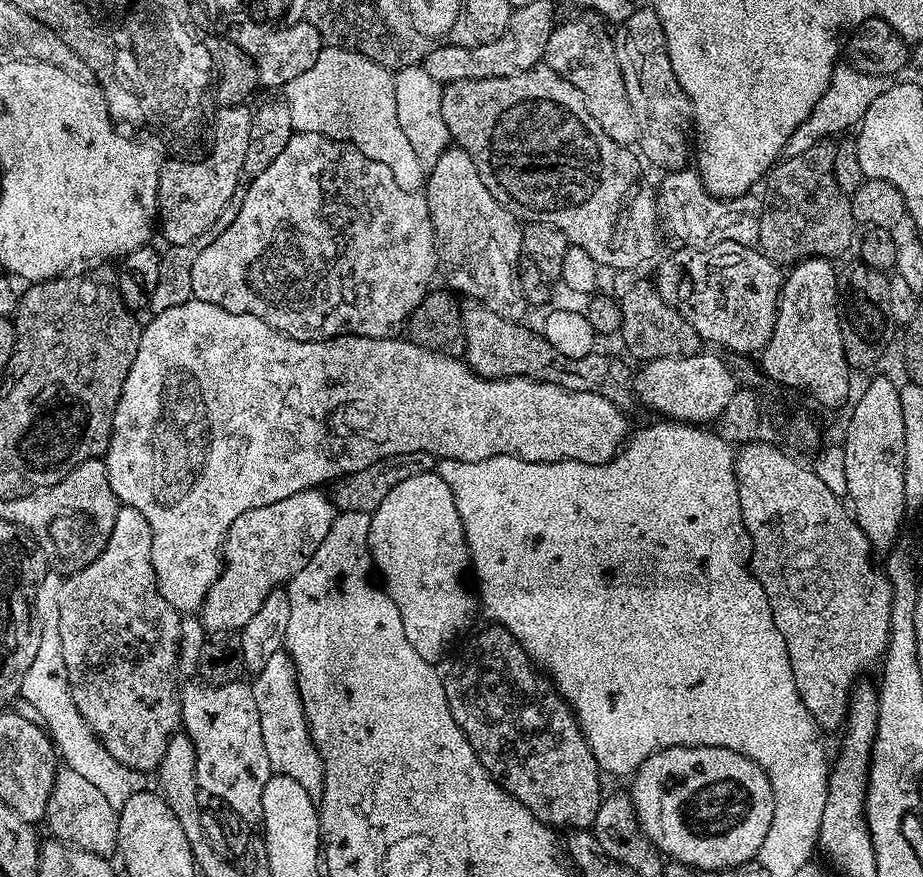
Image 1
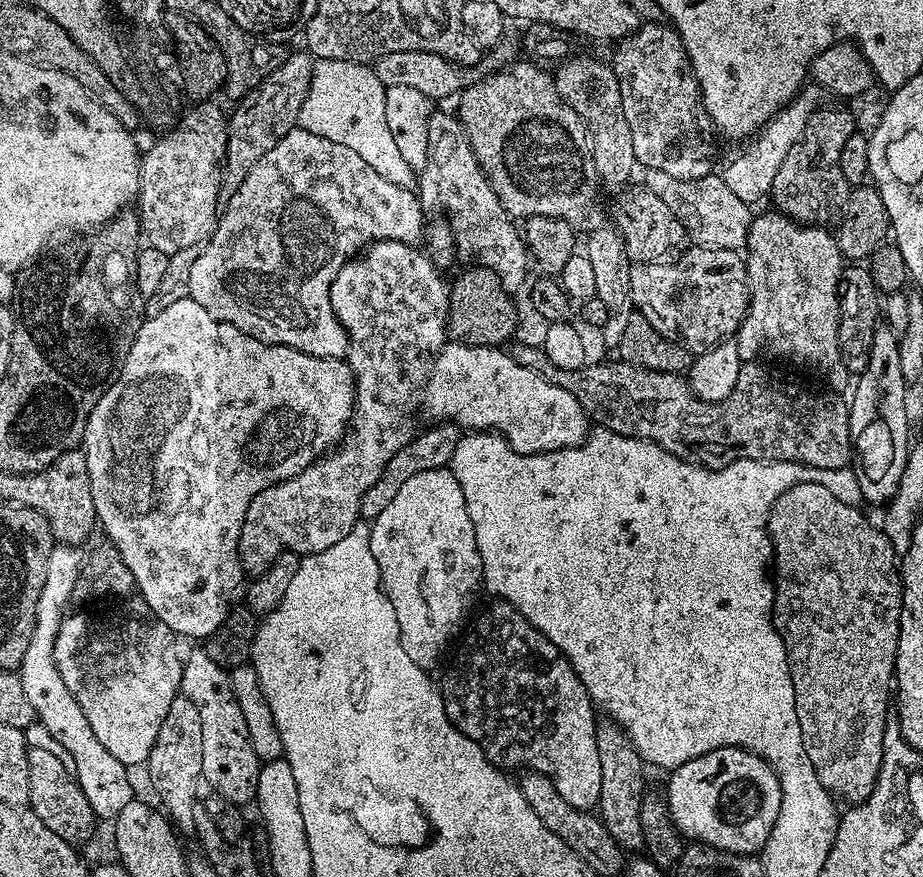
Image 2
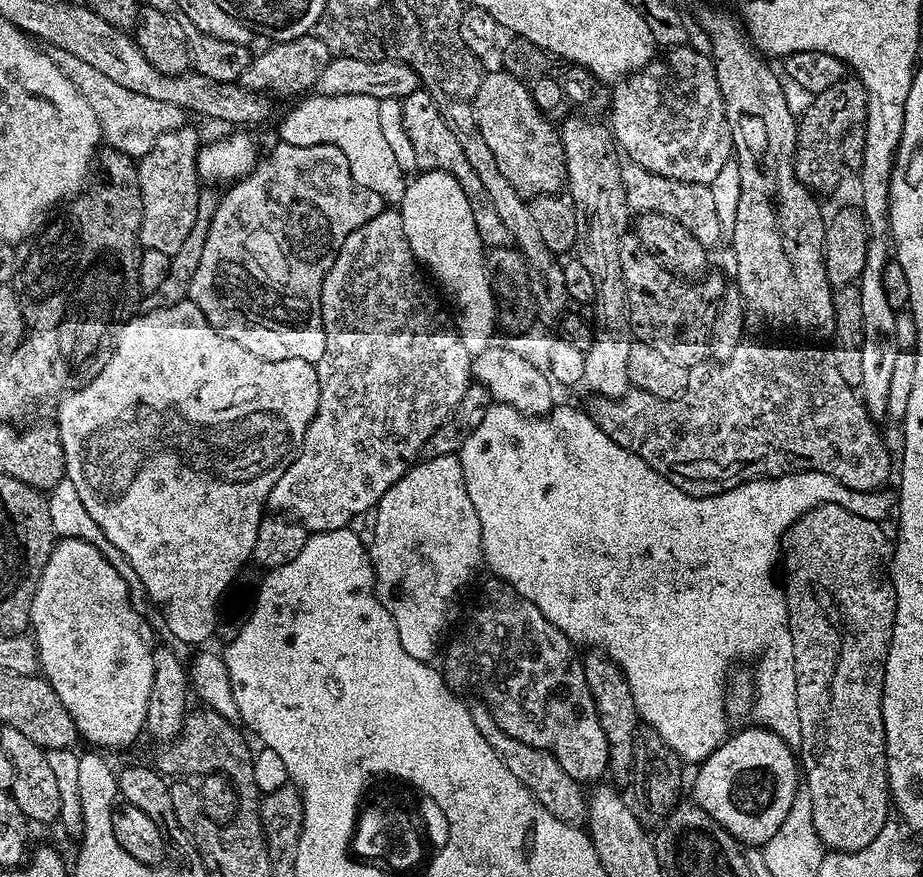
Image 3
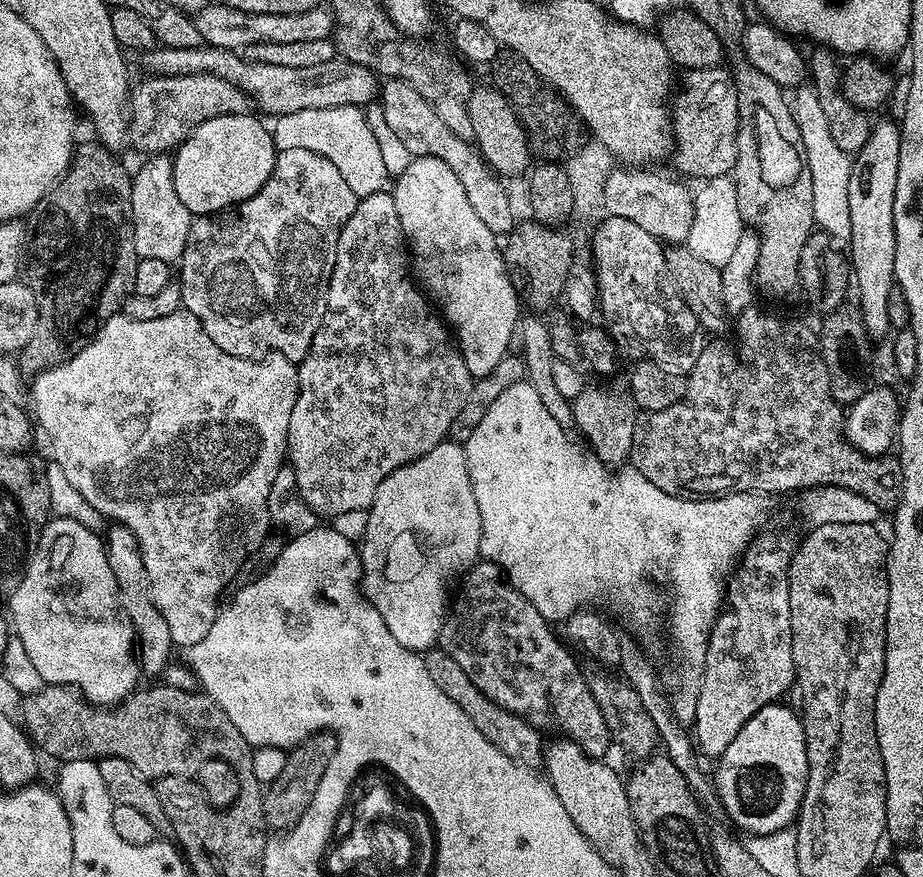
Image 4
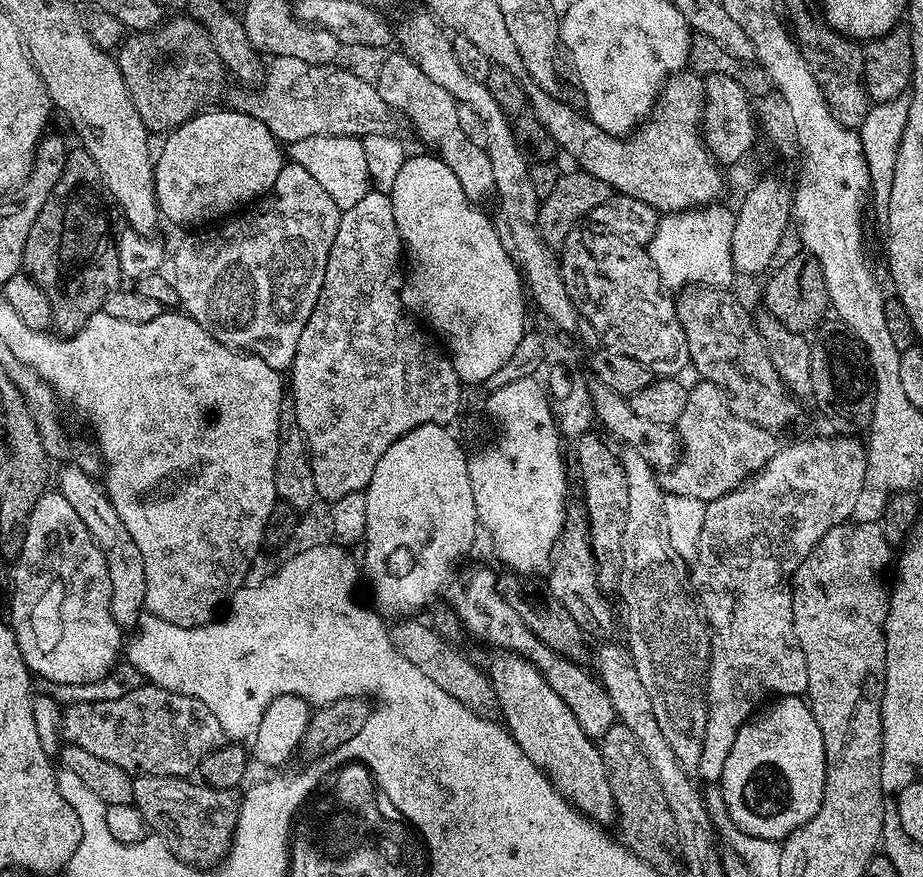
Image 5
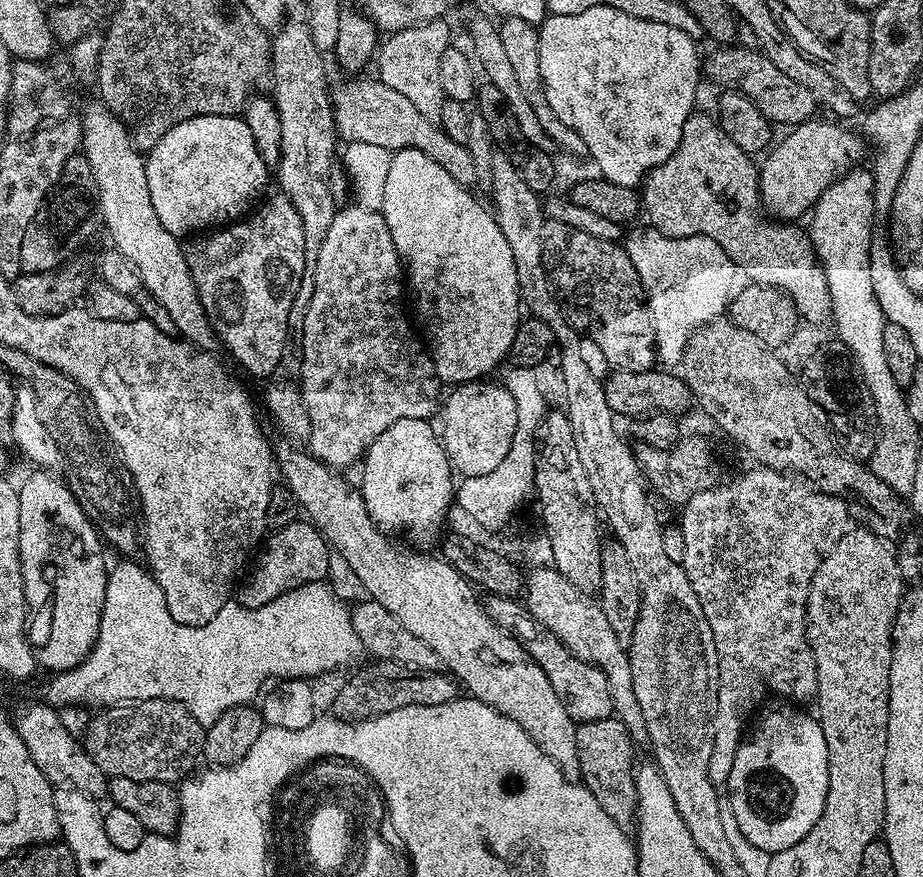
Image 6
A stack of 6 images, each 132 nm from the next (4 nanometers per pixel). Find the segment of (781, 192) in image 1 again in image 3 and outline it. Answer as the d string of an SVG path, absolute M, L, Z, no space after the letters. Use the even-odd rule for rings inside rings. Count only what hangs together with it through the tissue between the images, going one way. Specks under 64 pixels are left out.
M845 78L834 82L830 90L822 90L811 97L812 100L804 108L804 113L799 113L796 125L796 153L792 161L796 177L804 183L809 192L832 192L840 184L840 172L842 173L842 138L848 129L863 125L868 116L868 95L858 78Z

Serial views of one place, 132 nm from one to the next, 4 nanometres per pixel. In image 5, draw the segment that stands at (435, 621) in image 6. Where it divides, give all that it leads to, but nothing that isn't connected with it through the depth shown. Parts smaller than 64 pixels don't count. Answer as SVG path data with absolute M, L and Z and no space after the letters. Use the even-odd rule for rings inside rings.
M503 650L491 654L486 673L511 740L534 766L544 769L548 781L572 801L581 817L593 820L597 826L608 826L611 820L613 823L617 819L616 803L597 741L578 726L578 718L570 714L570 706L554 694L554 686L546 682L544 675L529 660Z

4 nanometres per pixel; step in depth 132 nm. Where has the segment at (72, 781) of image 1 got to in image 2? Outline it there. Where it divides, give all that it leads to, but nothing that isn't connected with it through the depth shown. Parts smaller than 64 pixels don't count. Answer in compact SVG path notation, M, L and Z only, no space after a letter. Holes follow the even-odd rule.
M29 747L28 769L30 770L30 798L28 804L58 834L58 838L69 842L84 842L93 835L92 827L98 824L95 813L92 812L86 794L79 788L73 772L62 766L62 761L47 750Z

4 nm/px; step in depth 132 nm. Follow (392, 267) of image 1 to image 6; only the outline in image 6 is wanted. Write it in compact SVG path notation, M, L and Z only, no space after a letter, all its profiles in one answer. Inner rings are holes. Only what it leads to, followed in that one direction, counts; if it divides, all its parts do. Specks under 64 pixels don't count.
M277 195L273 200L265 199L247 218L217 227L207 234L197 235L187 241L189 244L183 245L184 257L190 266L198 298L206 310L212 329L216 331L219 343L228 347L229 354L250 375L261 378L271 376L273 370L284 361L286 355L284 347L288 344L288 323L291 322L292 312L294 313L296 308L296 295L300 284L306 278L306 268L304 272L306 243L302 218L299 217L298 210L291 204L288 196Z

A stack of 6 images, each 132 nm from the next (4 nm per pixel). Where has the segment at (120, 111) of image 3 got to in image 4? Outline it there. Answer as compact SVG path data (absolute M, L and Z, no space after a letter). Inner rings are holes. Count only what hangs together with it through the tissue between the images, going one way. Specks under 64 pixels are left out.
M210 74L193 76L157 76L144 78L130 92L130 123L128 138L131 147L143 154L168 154L202 122L219 116L245 114L250 108L250 97L238 86Z

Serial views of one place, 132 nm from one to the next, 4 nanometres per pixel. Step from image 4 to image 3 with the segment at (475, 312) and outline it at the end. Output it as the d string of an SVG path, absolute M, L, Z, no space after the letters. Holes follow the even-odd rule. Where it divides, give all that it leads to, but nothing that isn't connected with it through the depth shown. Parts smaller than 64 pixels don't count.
M421 171L416 175L408 180L408 189L398 205L405 238L410 244L410 250L422 265L423 271L433 281L436 279L440 283L441 293L444 291L453 300L450 308L454 313L455 326L460 331L462 346L466 346L470 355L476 357L493 347L492 335L495 334L496 328L498 332L498 301L494 291L494 280L486 263L486 245L484 239L478 234L478 226L474 226L474 210L460 183L445 172Z

